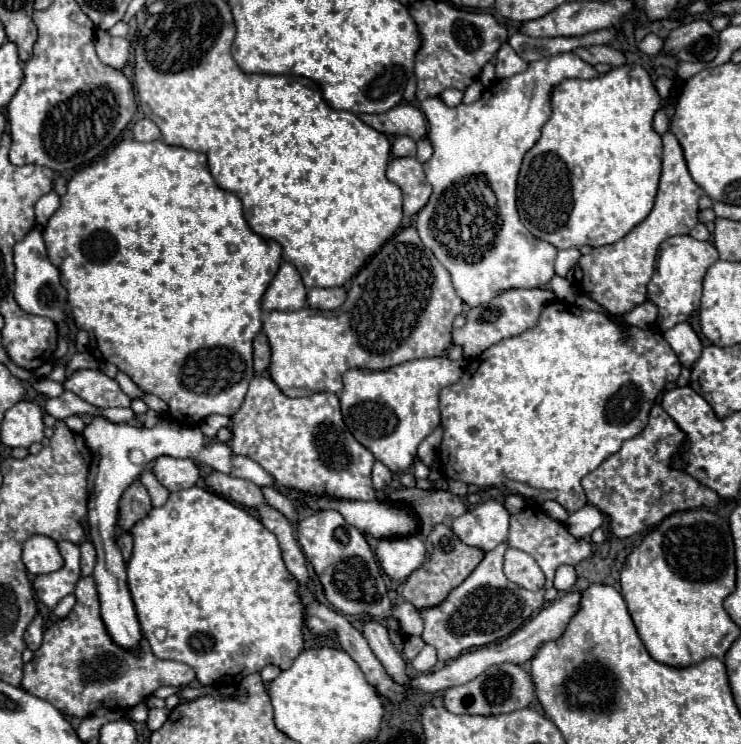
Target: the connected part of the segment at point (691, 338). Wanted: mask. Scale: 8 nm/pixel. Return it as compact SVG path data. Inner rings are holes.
M687 322L677 324L675 328L667 330L663 336L671 344L675 354L679 356L679 362L685 368L691 368L695 364L695 360L701 356L701 342Z

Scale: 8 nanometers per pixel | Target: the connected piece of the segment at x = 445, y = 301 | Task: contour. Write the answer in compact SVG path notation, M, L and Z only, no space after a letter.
M403 228L399 234L387 240L387 248L383 246L351 280L347 300L341 308L323 312L305 306L295 312L267 314L263 322L263 332L267 334L271 346L269 376L277 384L277 388L289 398L307 397L317 392L339 394L343 390L341 374L351 368L387 370L407 360L441 356L443 350L451 346L451 324L461 312L463 300L453 288L449 272L421 242L415 228Z

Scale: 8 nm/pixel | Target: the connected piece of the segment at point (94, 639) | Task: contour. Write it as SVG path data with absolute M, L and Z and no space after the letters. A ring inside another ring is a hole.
M81 544L81 580L75 588L77 604L67 618L55 622L43 636L43 644L33 652L33 660L23 666L21 688L29 694L47 700L61 714L85 718L89 712L105 706L109 710L133 708L151 696L159 686L187 686L195 672L181 662L159 660L151 652L147 640L141 640L139 652L119 648L107 634L99 614L99 596L91 578L95 566L93 544Z

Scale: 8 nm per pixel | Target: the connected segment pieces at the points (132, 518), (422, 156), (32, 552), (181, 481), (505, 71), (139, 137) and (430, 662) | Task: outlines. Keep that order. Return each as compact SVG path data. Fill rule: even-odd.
M135 480L123 494L121 504L119 504L119 524L123 530L129 530L135 522L139 522L141 518L145 518L151 510L151 498L147 488Z
M419 138L417 140L417 160L419 162L427 162L433 154L433 148L431 148L431 142L427 138Z
M31 536L23 544L23 564L31 574L49 574L63 566L57 542L47 536Z
M159 456L153 464L153 474L169 492L191 488L199 480L199 468L189 458Z
M503 44L501 50L497 52L497 60L495 60L497 78L509 78L513 74L523 72L525 68L527 68L527 62L523 58L519 58L509 44Z
M143 118L143 120L135 122L133 136L135 136L137 142L151 142L151 140L159 140L161 132L159 132L159 128L149 118Z
M425 644L425 648L411 660L413 668L417 672L429 672L435 664L437 664L437 656L435 656L435 648L431 648L429 644Z

